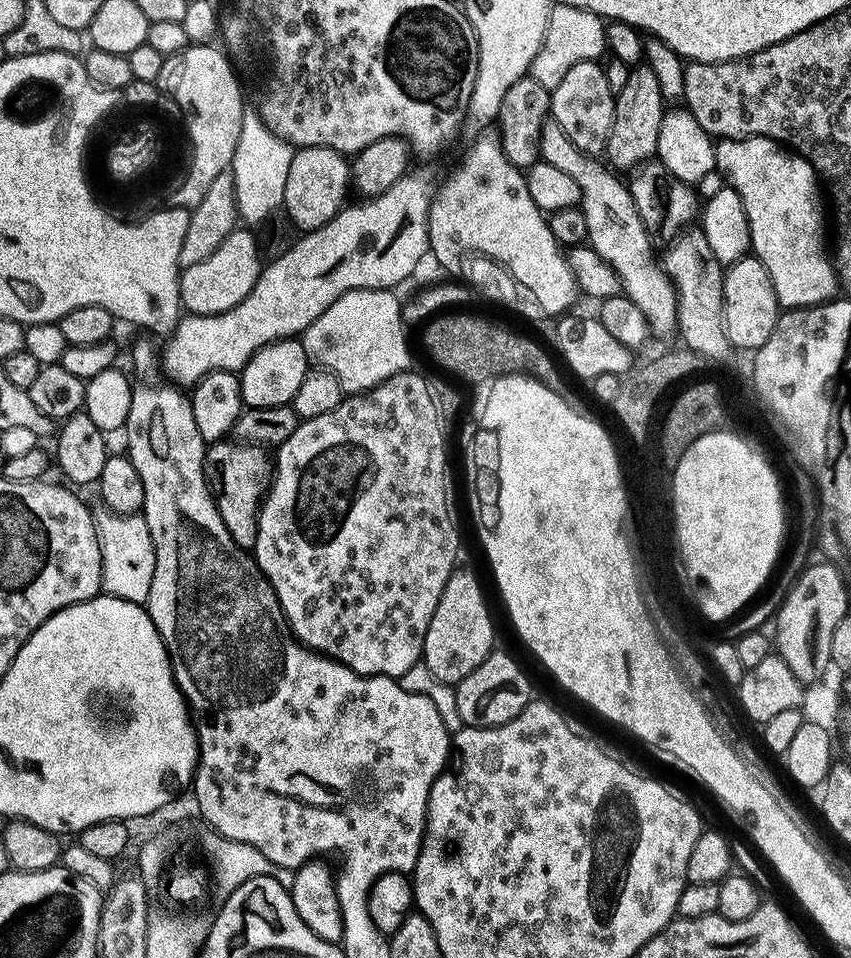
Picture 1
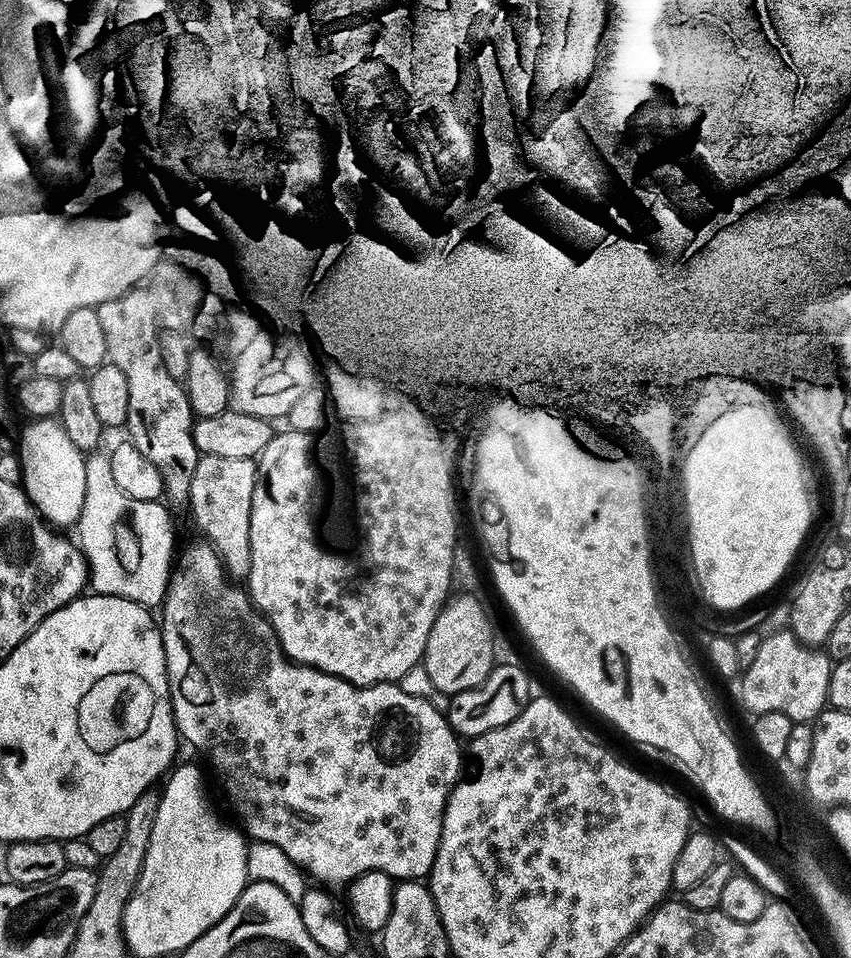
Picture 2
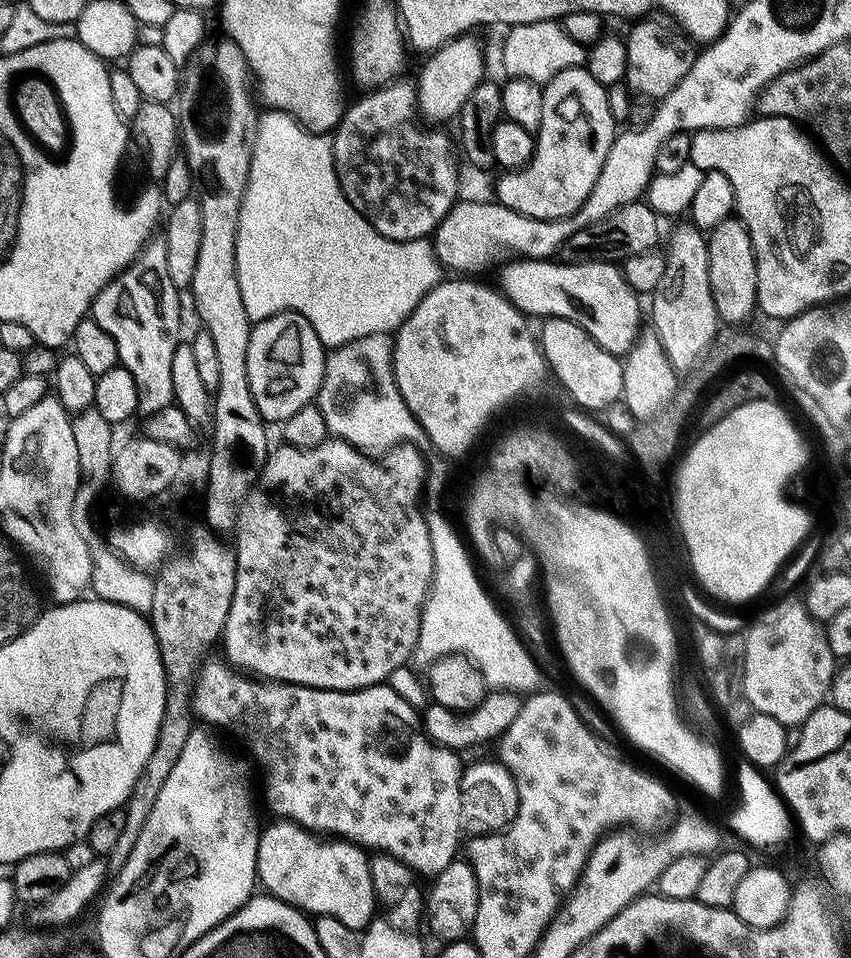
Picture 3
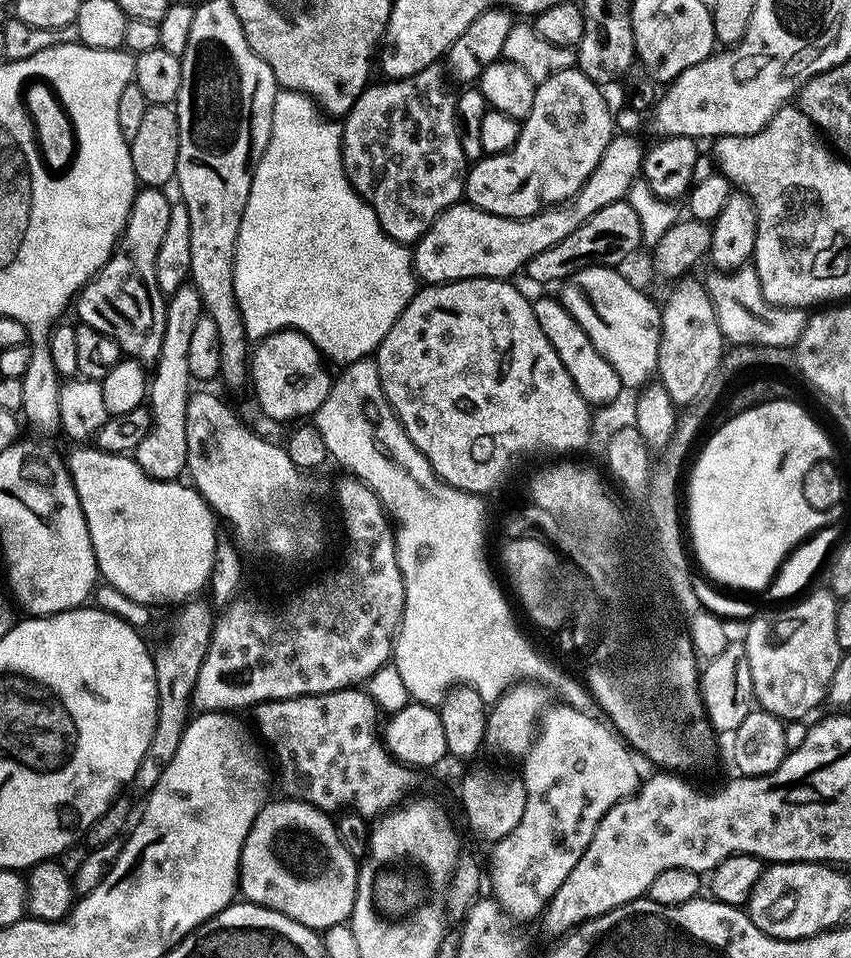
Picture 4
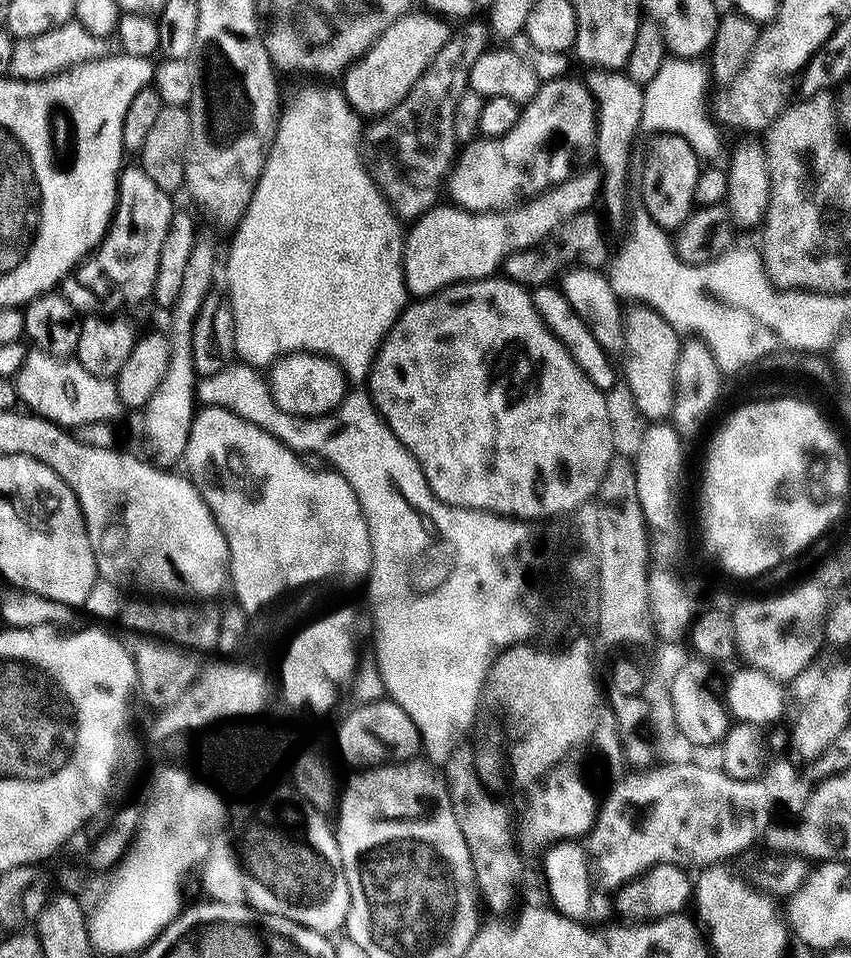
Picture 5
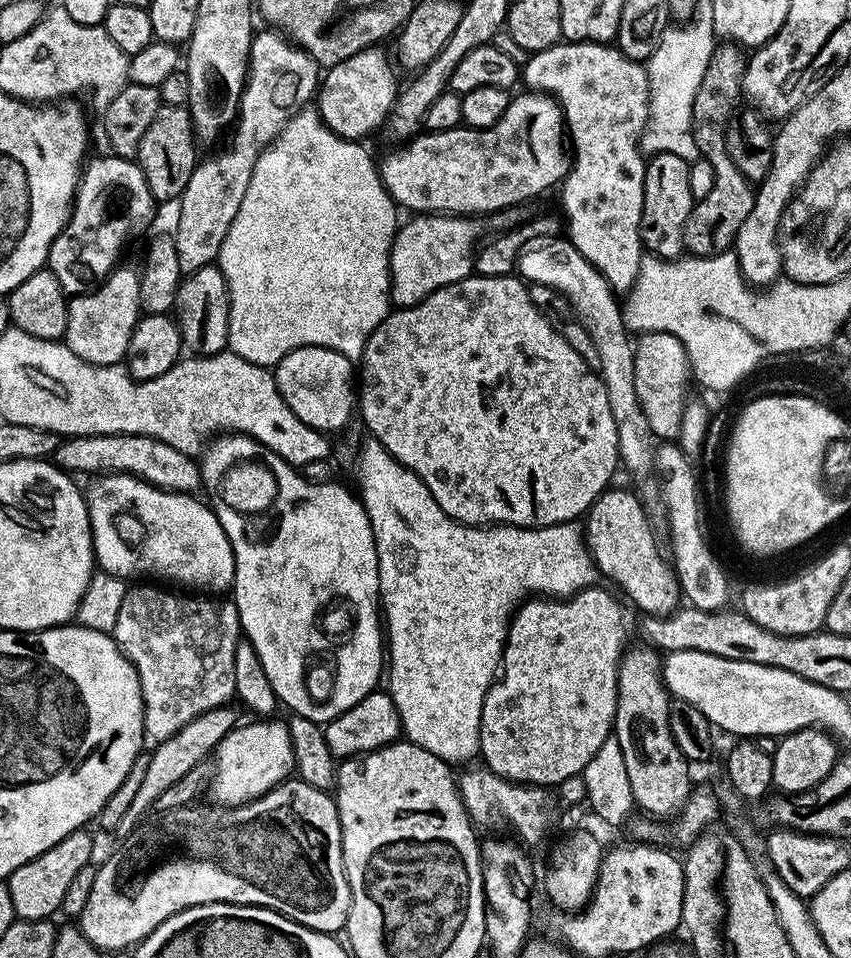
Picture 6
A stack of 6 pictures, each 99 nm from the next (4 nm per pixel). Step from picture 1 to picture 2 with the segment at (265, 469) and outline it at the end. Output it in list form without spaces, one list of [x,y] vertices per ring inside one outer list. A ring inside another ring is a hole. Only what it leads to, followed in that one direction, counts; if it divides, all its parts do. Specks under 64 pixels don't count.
[[[220,450],[210,453],[209,456],[208,453],[201,455],[190,478],[186,508],[192,511],[192,520],[200,527],[199,535],[215,548],[220,555],[220,561],[224,563],[224,571],[232,578],[247,577],[250,570],[250,502],[254,498],[255,481],[255,459],[226,458]]]

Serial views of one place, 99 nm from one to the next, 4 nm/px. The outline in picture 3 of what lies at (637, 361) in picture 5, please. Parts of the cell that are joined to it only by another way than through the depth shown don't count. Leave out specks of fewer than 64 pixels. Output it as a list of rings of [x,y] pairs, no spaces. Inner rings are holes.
[[[516,258],[500,272],[498,287],[511,304],[529,317],[566,318],[578,326],[602,350],[623,357],[634,346],[642,331],[640,325],[641,297],[625,280],[623,271],[615,263],[602,261],[559,262]]]

